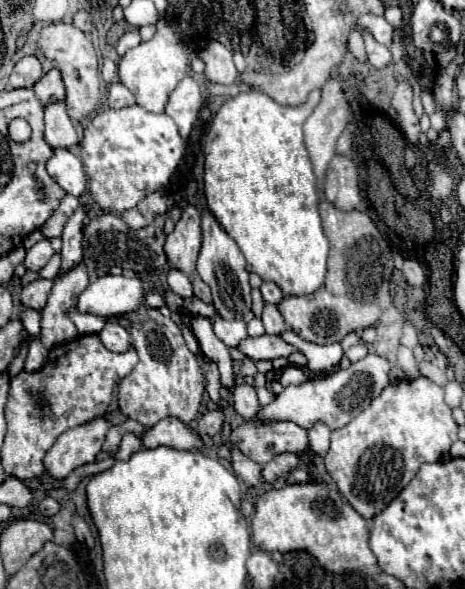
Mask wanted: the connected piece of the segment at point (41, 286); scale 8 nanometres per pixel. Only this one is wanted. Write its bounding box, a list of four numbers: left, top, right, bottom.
[21,278,53,310]

